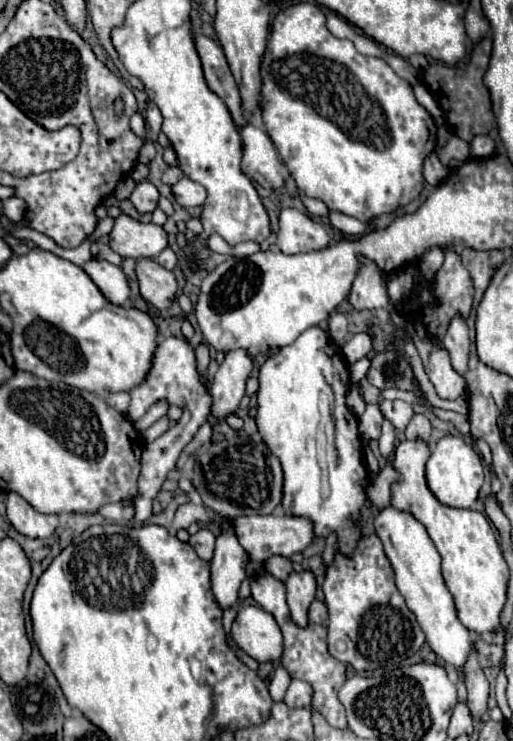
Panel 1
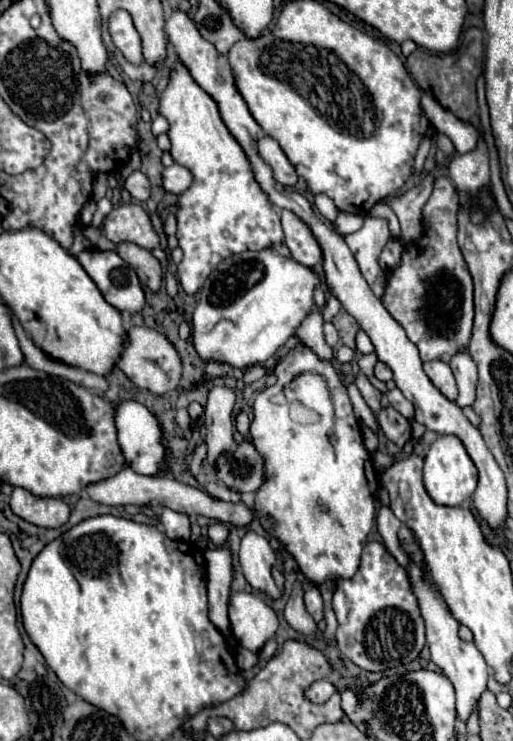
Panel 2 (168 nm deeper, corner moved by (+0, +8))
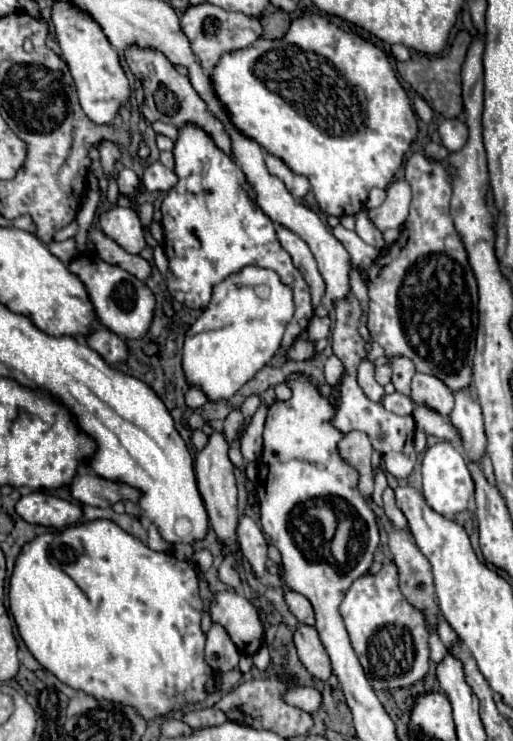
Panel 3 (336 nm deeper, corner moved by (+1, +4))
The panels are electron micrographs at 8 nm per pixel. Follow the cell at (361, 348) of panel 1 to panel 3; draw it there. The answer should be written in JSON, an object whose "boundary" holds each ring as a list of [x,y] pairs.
{"boundary":[[[330,356],[330,358],[326,360],[326,364],[324,364],[324,376],[326,376],[326,382],[328,382],[330,386],[336,386],[338,380],[342,378],[342,372],[344,372],[342,362],[340,362],[336,356]]]}

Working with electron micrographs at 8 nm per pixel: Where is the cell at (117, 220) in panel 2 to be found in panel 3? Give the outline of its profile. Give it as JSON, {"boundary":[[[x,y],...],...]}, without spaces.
{"boundary":[[[110,206],[108,210],[100,212],[98,224],[108,238],[112,238],[130,254],[138,254],[142,248],[146,248],[142,224],[132,208]]]}

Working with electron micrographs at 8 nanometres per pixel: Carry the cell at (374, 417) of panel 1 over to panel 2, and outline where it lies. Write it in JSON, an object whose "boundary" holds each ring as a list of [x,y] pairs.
{"boundary":[[[359,374],[359,376],[355,378],[355,384],[357,384],[363,400],[367,402],[367,406],[377,414],[377,412],[381,410],[381,392],[379,392],[377,388],[373,388],[371,382],[367,380],[367,376],[363,376],[363,374]]]}

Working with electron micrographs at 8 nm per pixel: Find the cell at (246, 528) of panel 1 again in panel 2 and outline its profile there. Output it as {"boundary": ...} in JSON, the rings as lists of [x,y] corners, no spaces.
{"boundary":[[[129,466],[123,468],[119,474],[115,474],[109,480],[101,480],[97,484],[87,486],[87,492],[91,496],[91,500],[101,502],[101,504],[109,504],[109,506],[125,506],[125,504],[139,504],[139,506],[169,506],[171,510],[179,512],[179,514],[187,514],[187,516],[205,516],[211,520],[219,520],[219,522],[227,522],[235,528],[245,528],[251,526],[251,522],[257,518],[255,508],[247,506],[245,502],[225,502],[219,498],[213,498],[209,494],[205,494],[199,488],[191,488],[187,484],[181,484],[177,480],[171,478],[155,478],[155,476],[143,476],[137,474],[135,470],[131,470]]]}

